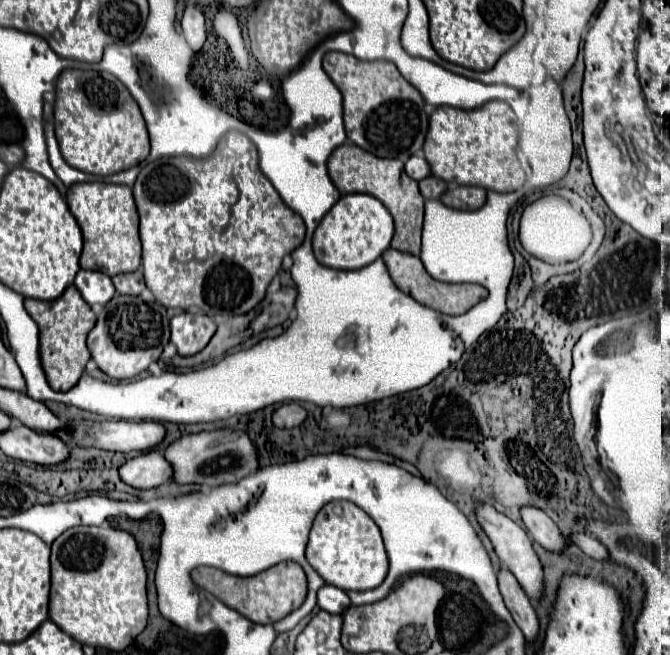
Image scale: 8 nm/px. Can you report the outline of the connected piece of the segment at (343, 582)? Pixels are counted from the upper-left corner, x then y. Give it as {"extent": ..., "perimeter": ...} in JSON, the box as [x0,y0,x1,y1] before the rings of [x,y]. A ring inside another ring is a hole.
{"extent":[306,501,388,591],"perimeter":[[[334,501],[320,509],[306,547],[308,563],[328,583],[344,591],[376,589],[388,573],[388,557],[374,519],[350,501]]]}

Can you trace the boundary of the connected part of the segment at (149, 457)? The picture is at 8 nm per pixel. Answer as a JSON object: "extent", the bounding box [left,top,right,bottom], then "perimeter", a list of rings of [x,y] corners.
{"extent":[118,451,172,489],"perimeter":[[[150,451],[126,461],[118,469],[118,475],[134,489],[152,489],[170,481],[172,467],[158,451]]]}

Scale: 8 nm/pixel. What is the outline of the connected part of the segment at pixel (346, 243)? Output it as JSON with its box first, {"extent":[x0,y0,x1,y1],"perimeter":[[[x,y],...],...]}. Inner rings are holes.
{"extent":[312,193,394,269],"perimeter":[[[350,193],[342,195],[340,201],[320,221],[312,247],[316,259],[334,269],[362,269],[376,261],[388,247],[394,235],[394,221],[388,209],[372,195]]]}

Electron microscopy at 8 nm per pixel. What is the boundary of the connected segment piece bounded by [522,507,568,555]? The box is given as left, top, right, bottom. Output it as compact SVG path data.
M522 507L522 519L526 523L526 529L532 541L540 543L546 551L552 551L552 553L562 555L566 551L568 537L562 535L558 525L544 511Z

